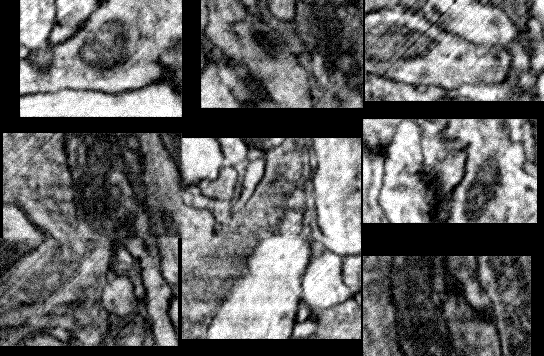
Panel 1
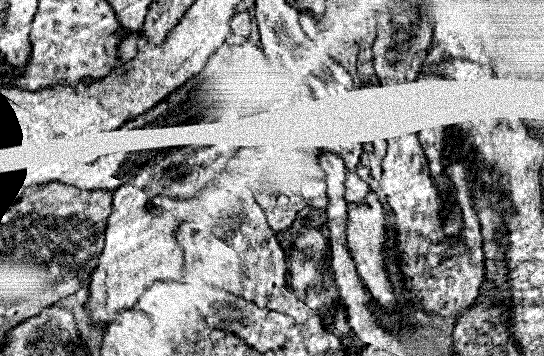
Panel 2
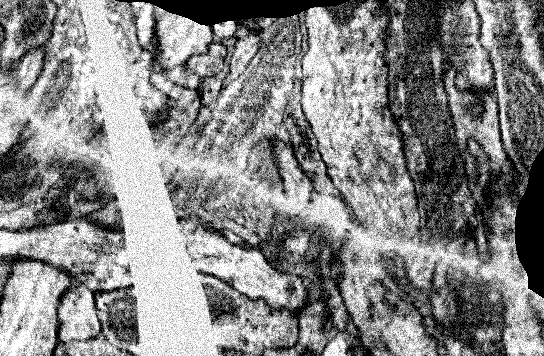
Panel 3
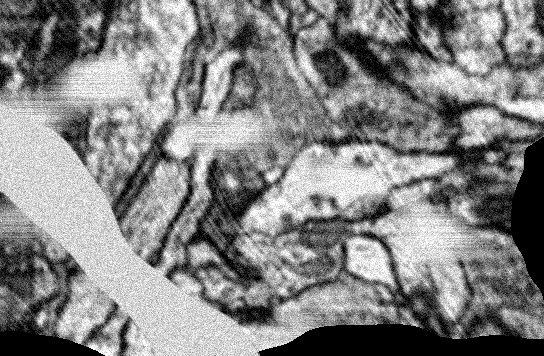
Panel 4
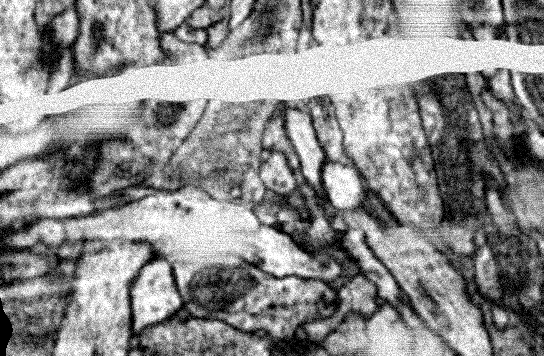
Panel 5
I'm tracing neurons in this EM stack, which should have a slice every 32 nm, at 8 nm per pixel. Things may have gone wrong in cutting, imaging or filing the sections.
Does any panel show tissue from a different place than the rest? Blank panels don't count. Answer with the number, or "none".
none

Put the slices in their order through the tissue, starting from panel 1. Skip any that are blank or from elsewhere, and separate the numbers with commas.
1, 3, 5, 4, 2

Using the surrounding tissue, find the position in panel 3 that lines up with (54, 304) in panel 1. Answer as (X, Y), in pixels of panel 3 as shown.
(217, 206)

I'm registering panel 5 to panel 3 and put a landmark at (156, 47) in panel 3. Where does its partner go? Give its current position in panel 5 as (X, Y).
(161, 6)

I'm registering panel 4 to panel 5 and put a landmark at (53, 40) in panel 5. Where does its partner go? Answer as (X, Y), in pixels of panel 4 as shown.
(440, 5)

